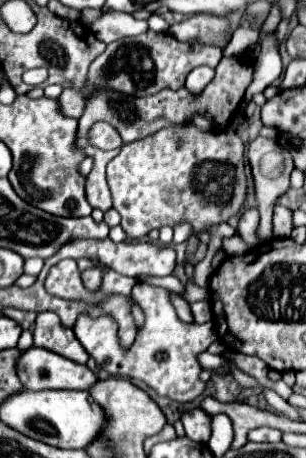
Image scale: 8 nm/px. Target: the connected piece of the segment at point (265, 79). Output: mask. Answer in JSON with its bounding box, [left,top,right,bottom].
[247,25,281,101]

